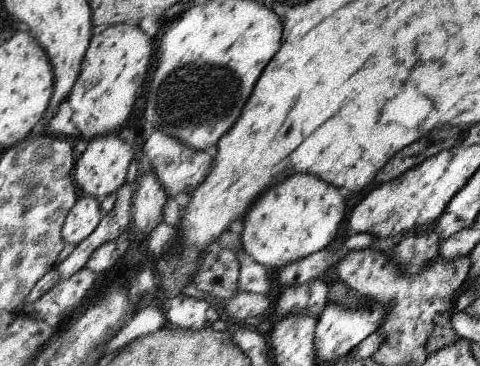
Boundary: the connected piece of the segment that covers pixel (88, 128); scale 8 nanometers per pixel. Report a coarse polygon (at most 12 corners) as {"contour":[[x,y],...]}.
{"contour":[[94,34],[67,97],[89,140],[119,131],[148,77],[152,39]]}

